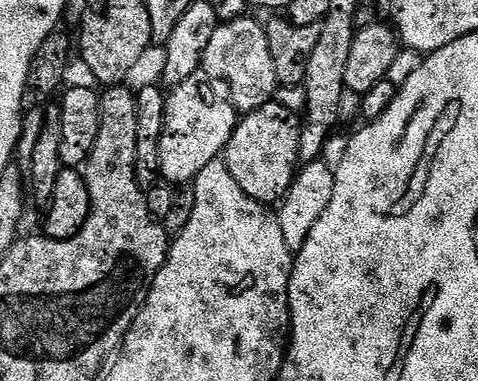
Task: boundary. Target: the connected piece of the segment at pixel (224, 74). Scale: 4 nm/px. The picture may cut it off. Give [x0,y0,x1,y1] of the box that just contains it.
[201,16,280,112]

